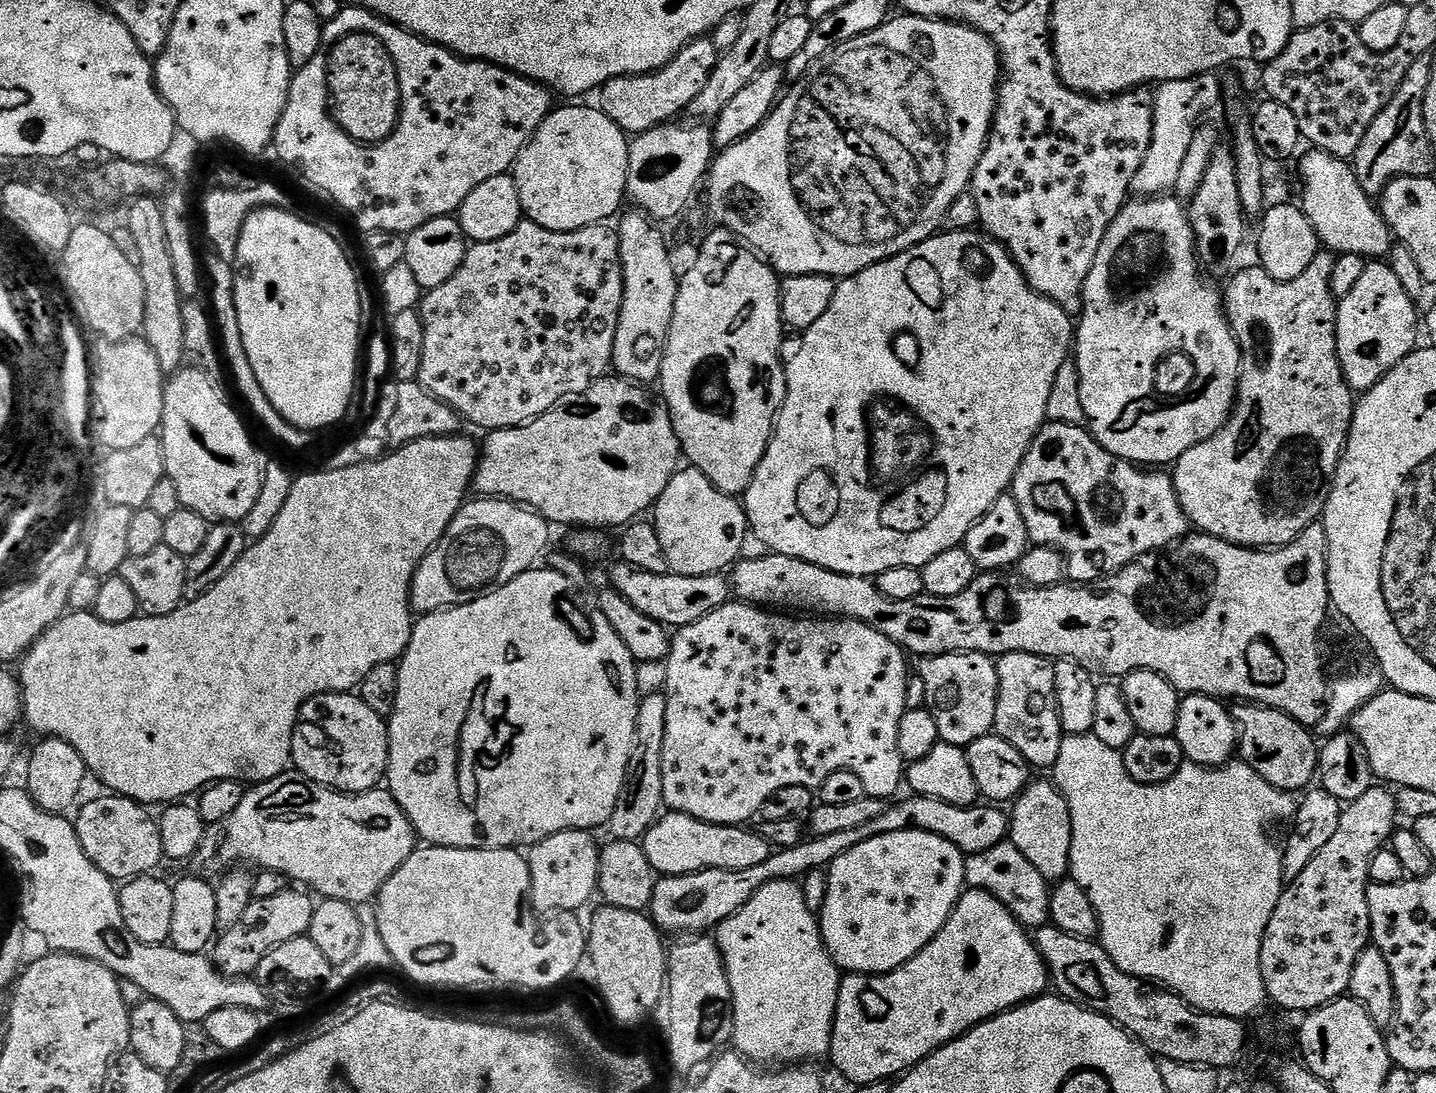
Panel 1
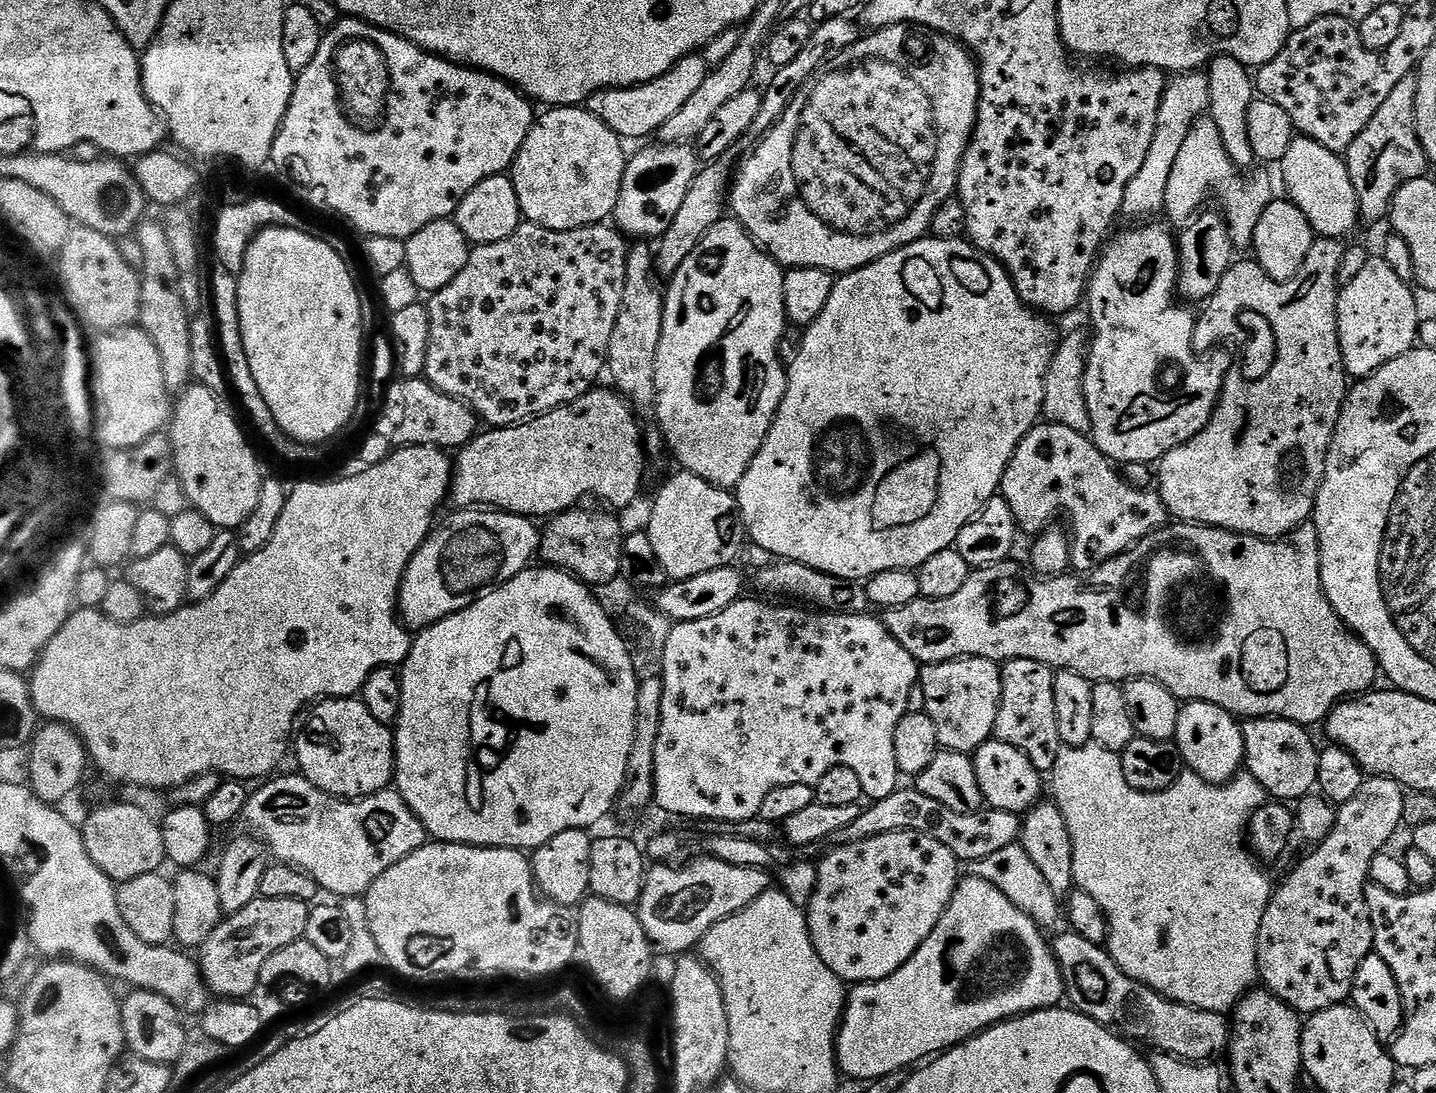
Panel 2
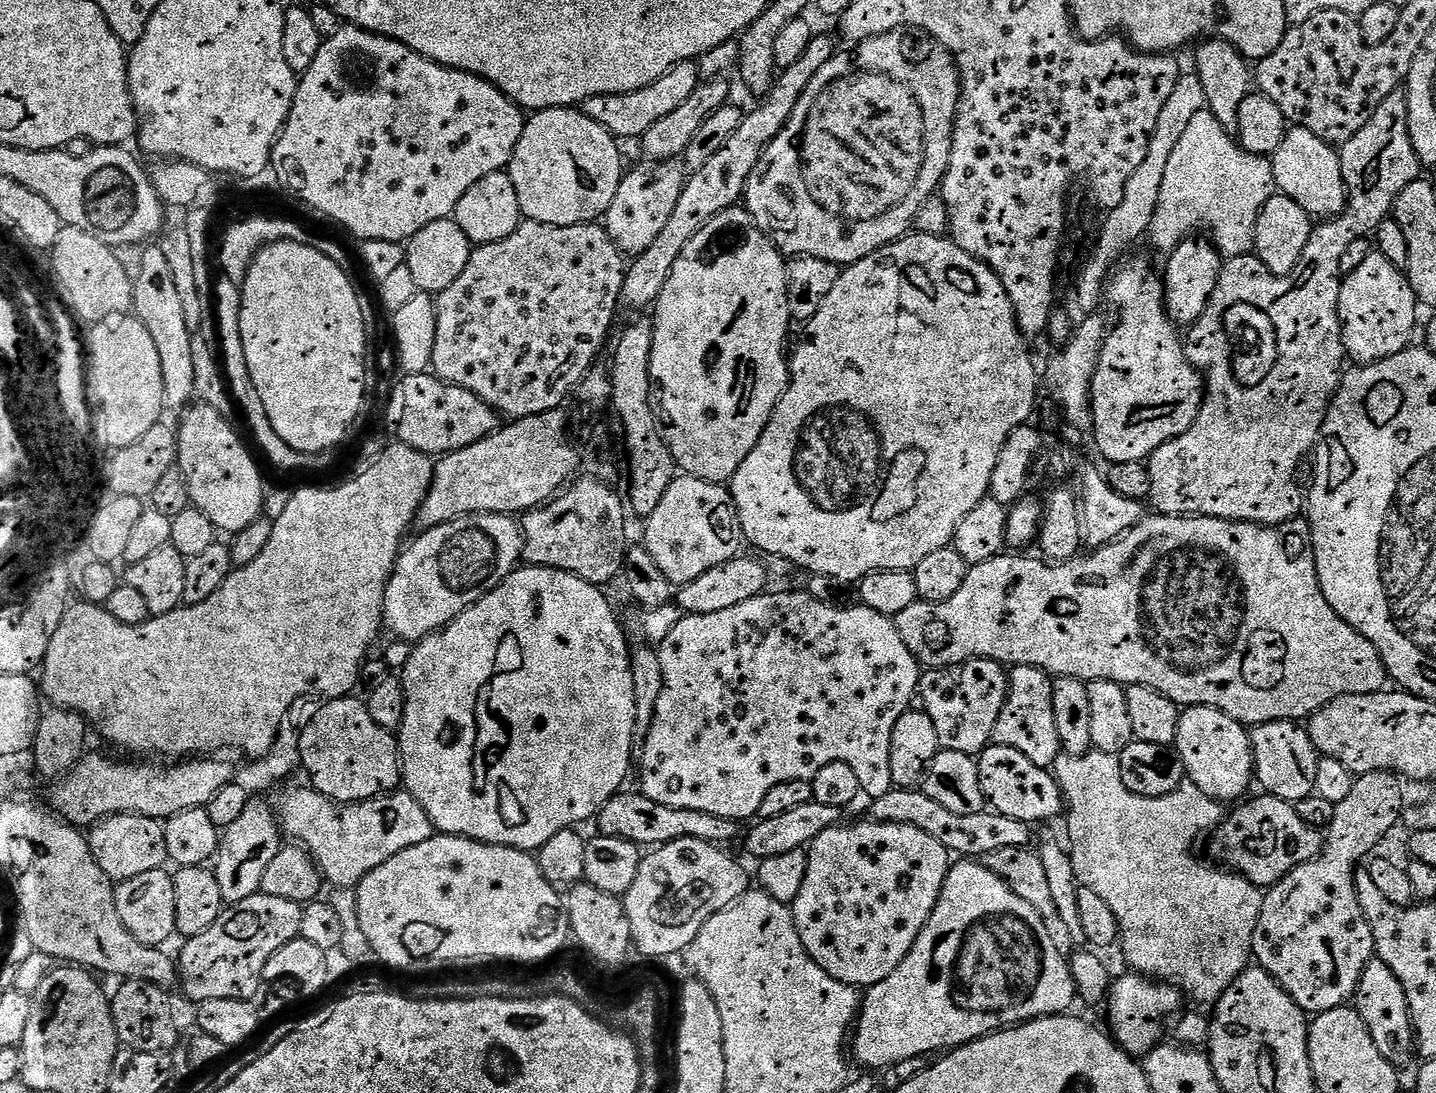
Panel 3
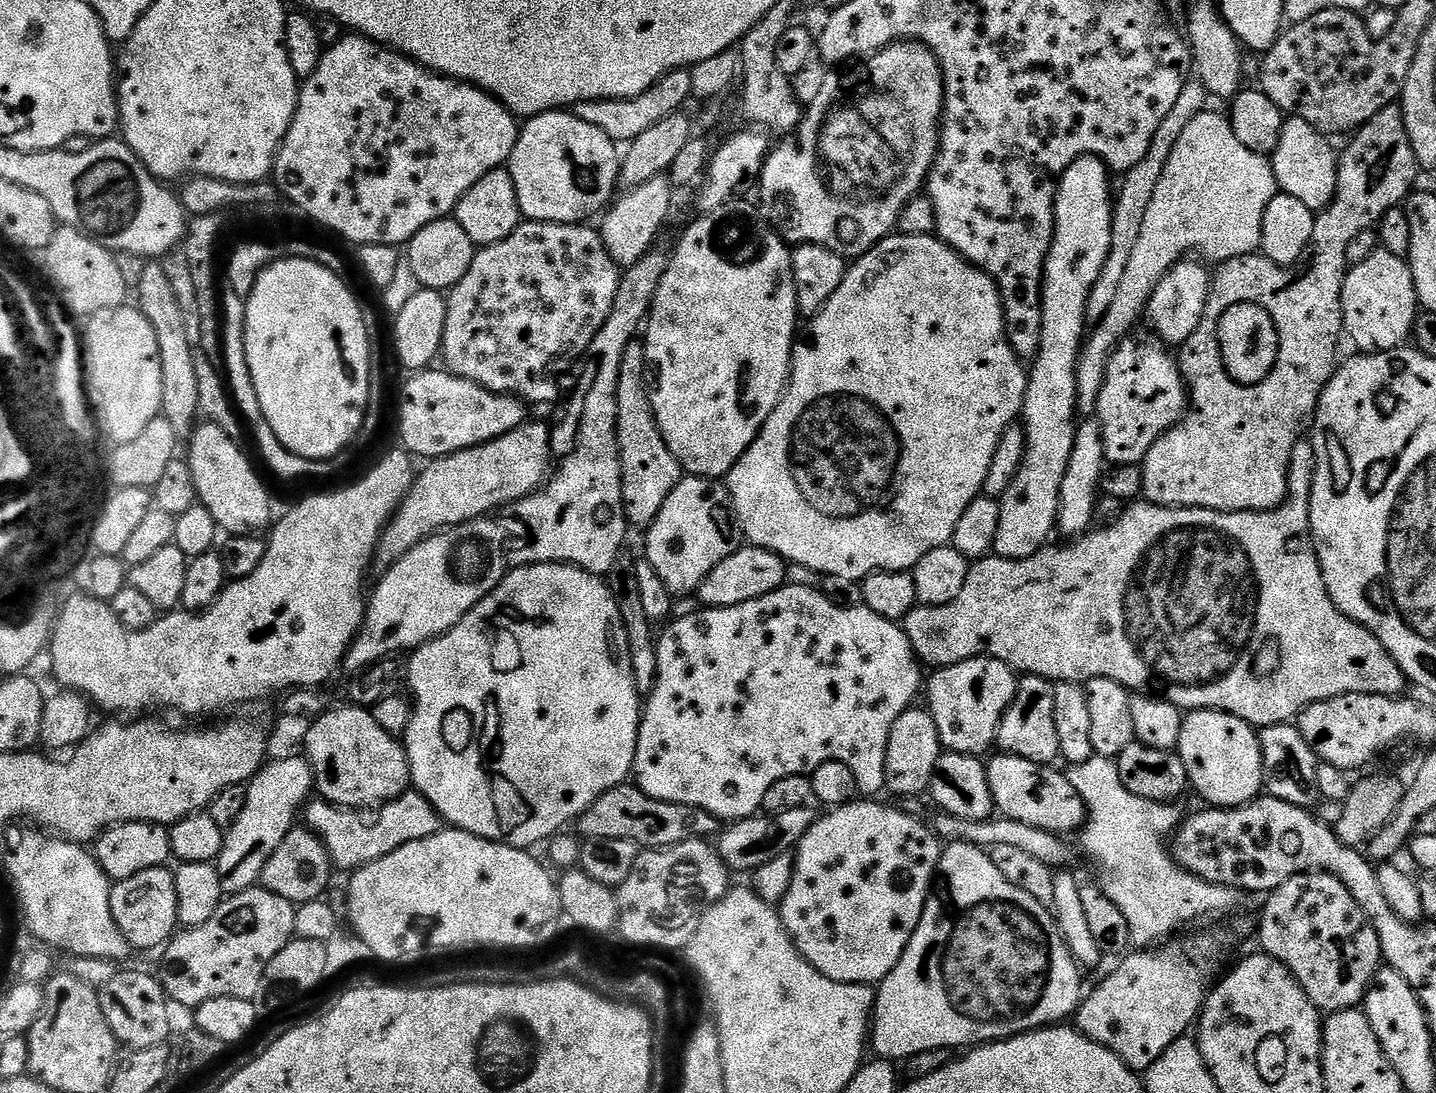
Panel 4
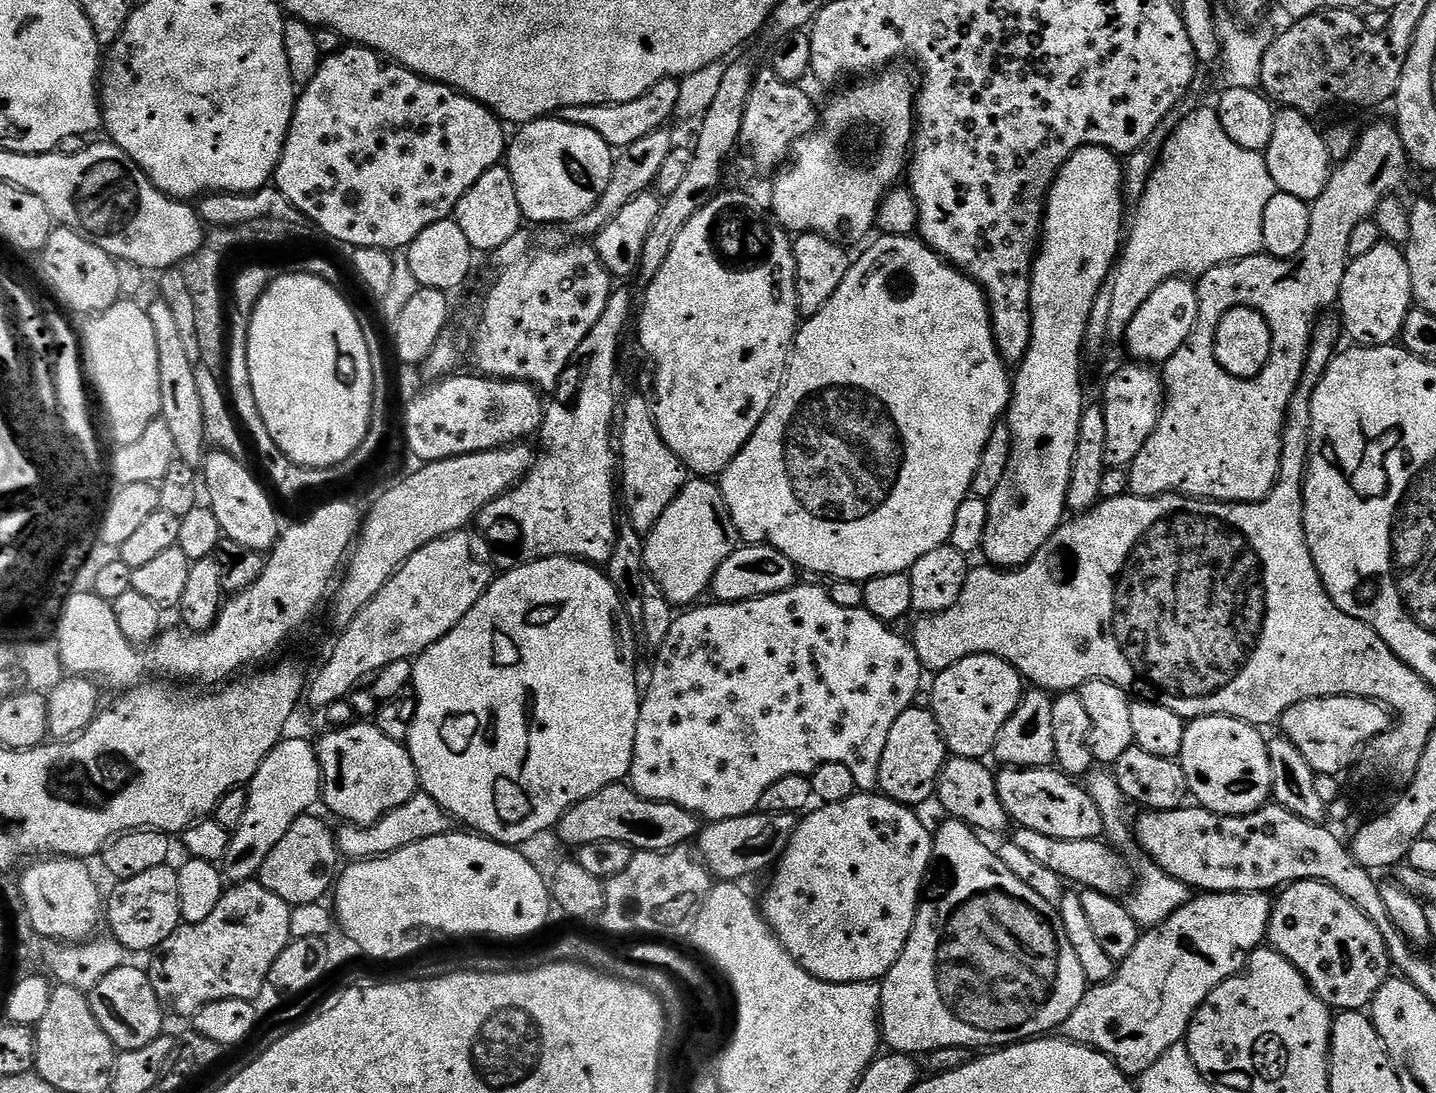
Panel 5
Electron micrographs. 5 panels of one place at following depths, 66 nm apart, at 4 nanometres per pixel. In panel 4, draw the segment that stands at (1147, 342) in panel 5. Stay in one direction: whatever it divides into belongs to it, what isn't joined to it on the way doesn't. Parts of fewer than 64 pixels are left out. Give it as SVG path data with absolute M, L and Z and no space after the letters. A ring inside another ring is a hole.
M1196 258L1179 260L1158 282L1158 286L1148 299L1146 321L1148 320L1149 326L1156 331L1155 339L1161 345L1179 346L1184 344L1186 338L1190 338L1190 334L1194 334L1194 330L1198 330L1198 322L1202 322L1212 277L1209 269L1204 269L1205 265L1199 259L1196 259L1197 261L1192 259Z

